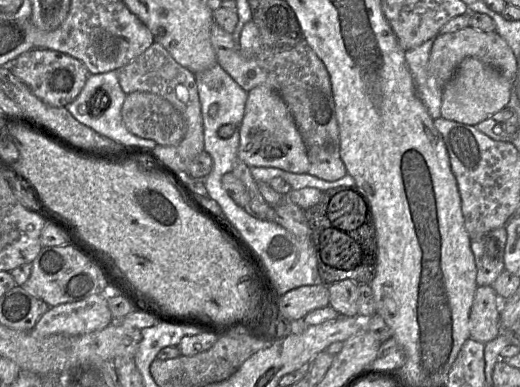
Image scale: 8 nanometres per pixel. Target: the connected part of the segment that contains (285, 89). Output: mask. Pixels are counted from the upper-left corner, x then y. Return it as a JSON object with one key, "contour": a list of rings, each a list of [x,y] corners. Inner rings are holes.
{"contour":[[[213,24],[211,44],[217,63],[246,92],[264,85],[274,90],[287,104],[306,146],[309,160],[308,174],[333,182],[343,178],[346,168],[340,157],[340,135],[336,118],[331,81],[323,62],[302,39],[294,47],[284,50],[264,49],[253,58],[244,58],[232,34]]]}

